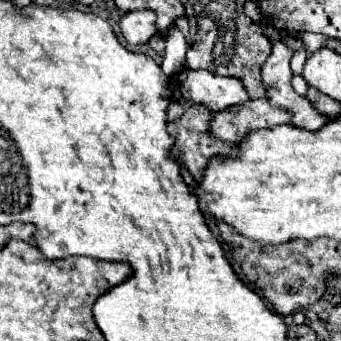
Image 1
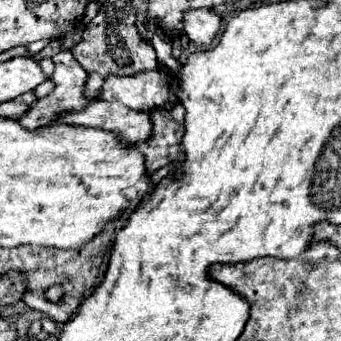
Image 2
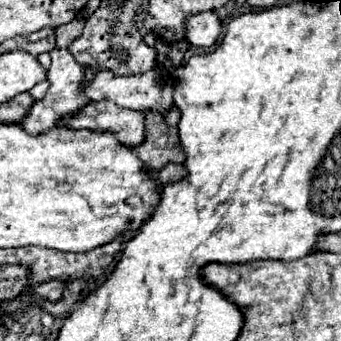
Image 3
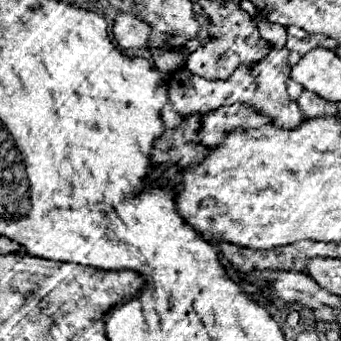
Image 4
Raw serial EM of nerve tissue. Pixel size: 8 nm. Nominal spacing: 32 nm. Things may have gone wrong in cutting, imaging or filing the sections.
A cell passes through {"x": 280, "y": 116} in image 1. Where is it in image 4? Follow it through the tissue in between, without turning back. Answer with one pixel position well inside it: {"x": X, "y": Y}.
{"x": 215, "y": 126}

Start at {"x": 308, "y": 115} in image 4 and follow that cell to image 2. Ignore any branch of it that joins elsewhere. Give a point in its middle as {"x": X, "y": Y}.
{"x": 17, "y": 108}

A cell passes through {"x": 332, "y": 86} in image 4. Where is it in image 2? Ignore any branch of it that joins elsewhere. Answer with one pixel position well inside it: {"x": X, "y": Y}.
{"x": 12, "y": 77}

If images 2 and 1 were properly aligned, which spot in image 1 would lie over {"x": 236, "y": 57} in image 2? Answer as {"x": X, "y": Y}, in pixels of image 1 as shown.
{"x": 104, "y": 59}

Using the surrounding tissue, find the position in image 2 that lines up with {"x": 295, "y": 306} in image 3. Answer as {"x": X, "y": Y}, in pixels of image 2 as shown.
{"x": 292, "y": 304}

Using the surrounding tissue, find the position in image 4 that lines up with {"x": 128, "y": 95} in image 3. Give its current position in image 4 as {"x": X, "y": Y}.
{"x": 220, "y": 96}

